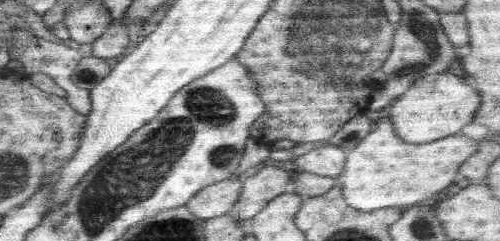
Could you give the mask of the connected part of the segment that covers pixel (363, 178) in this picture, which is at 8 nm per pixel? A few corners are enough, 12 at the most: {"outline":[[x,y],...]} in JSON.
{"outline":[[385,116],[346,152],[349,207],[415,205],[451,185],[480,144],[409,145]]}

